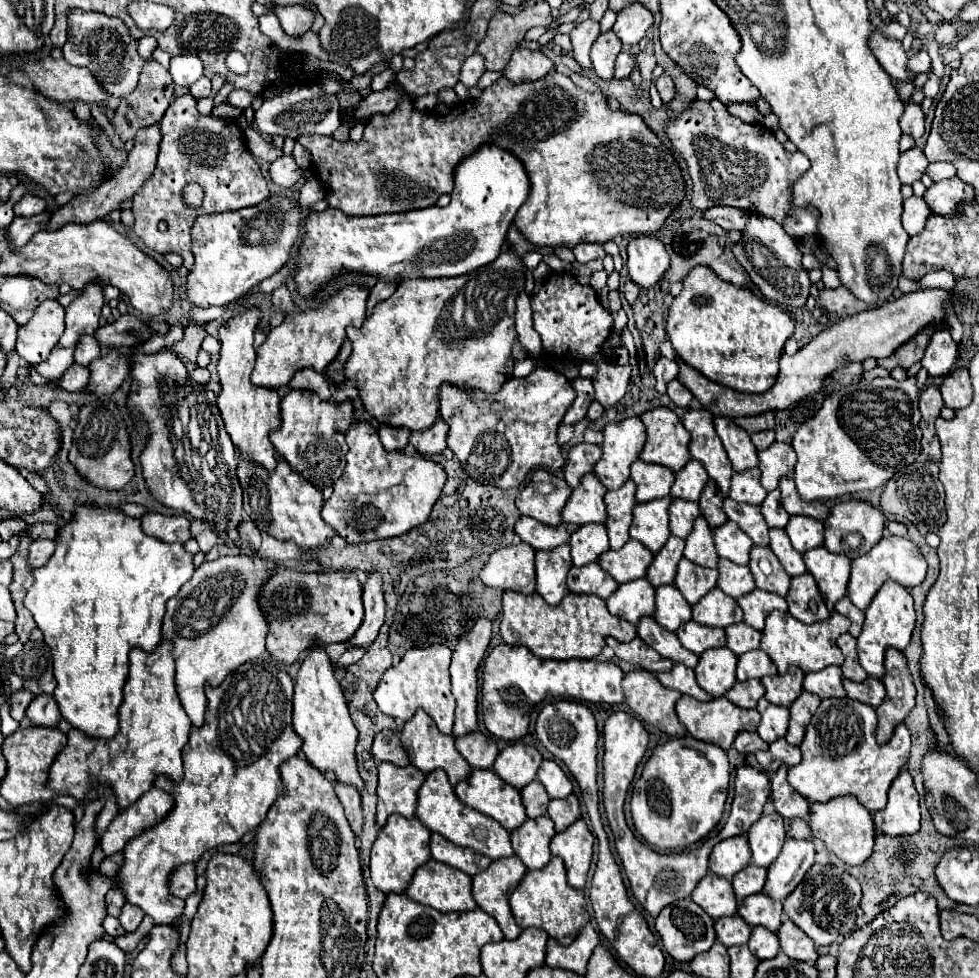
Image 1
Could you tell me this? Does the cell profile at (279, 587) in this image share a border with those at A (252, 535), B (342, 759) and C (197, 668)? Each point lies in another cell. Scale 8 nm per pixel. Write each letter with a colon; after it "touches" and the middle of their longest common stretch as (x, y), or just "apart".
A: apart
B: touches (310, 645)
C: touches (262, 609)

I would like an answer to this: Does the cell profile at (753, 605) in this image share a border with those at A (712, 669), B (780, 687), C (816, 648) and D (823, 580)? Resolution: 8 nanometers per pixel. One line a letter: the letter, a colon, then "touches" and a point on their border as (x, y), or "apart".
A: apart
B: apart
C: touches (769, 613)
D: apart

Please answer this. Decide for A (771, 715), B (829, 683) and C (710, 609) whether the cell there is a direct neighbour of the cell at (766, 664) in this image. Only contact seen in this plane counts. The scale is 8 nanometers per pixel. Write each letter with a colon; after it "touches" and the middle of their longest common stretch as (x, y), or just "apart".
A: apart
B: apart
C: apart

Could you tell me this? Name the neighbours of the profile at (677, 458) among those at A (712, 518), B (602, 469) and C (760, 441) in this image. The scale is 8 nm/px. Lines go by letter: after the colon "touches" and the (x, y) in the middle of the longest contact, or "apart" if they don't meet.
A: apart
B: touches (645, 436)
C: apart

